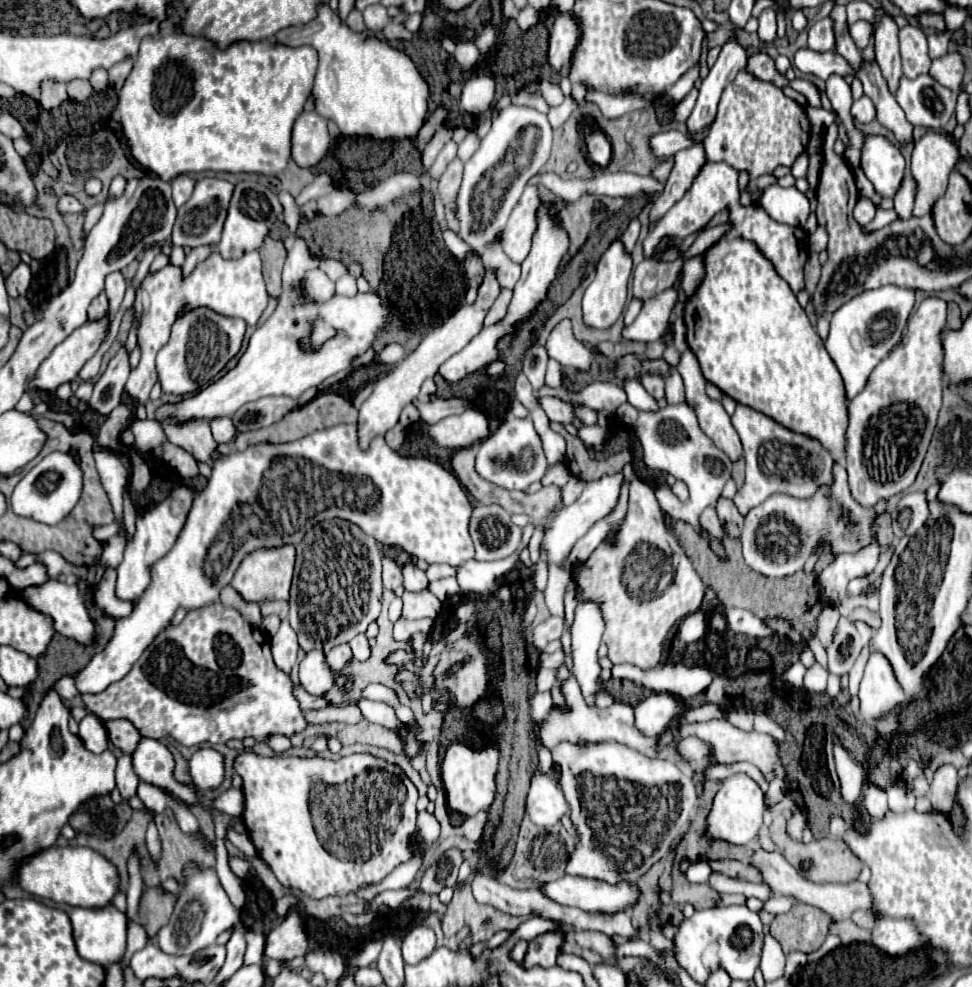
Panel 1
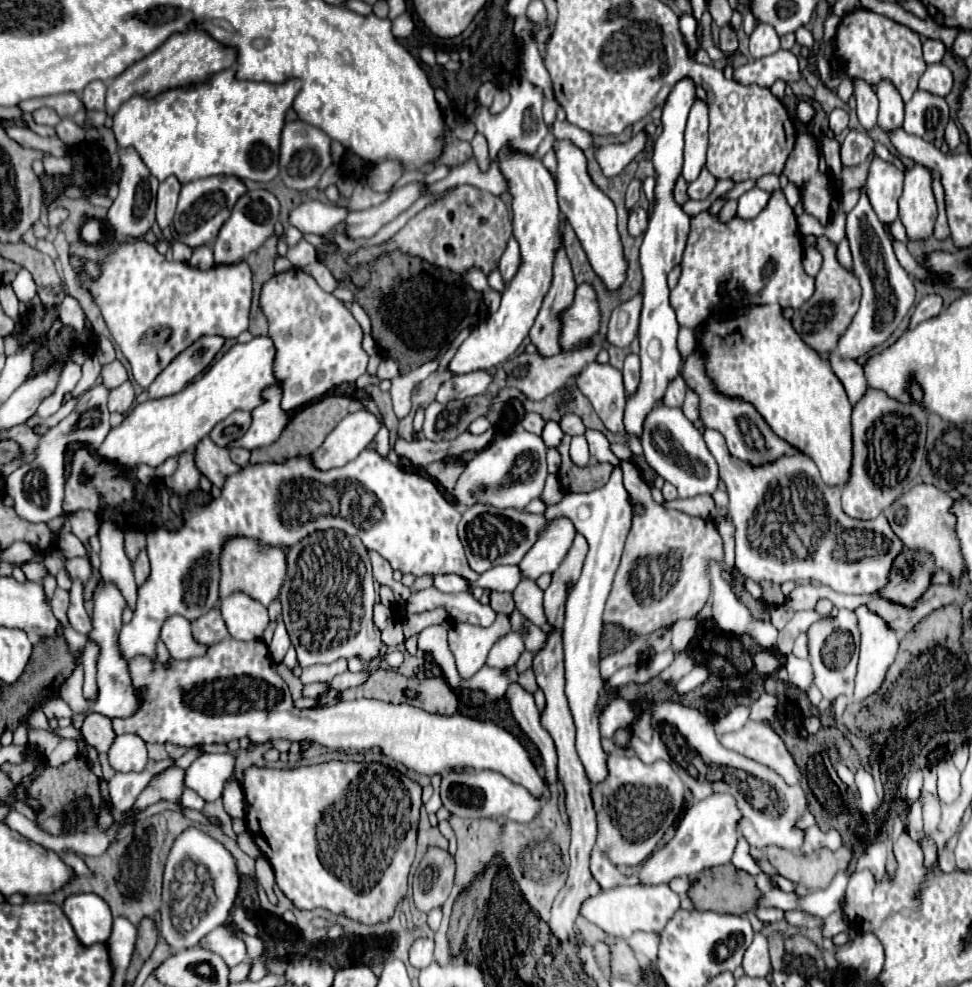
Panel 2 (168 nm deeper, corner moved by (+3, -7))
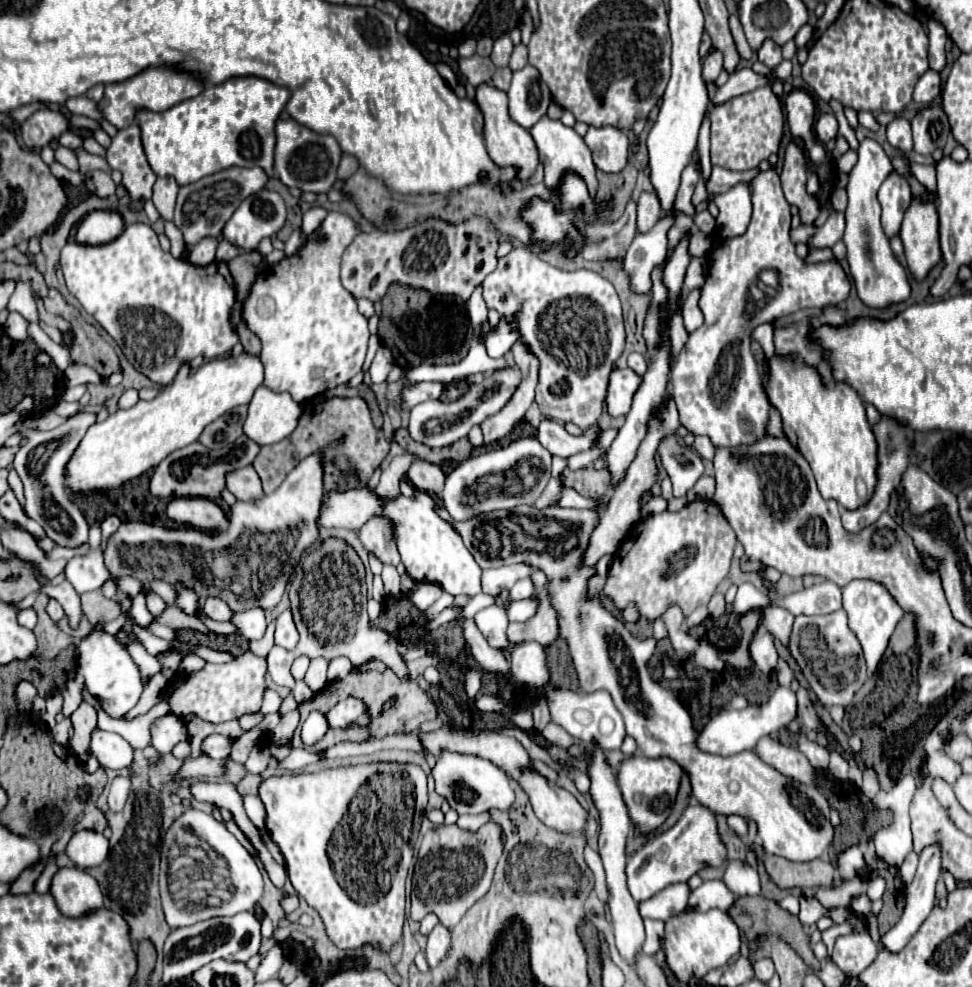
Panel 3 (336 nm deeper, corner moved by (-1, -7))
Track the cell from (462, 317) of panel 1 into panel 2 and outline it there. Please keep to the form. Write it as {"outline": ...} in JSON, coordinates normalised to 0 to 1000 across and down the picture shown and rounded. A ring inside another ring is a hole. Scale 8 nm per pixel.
{"outline":[[[365,417],[355,421],[334,448],[320,460],[322,472],[328,476],[341,476],[367,464],[376,456],[378,448],[386,444],[392,428],[382,417]]]}

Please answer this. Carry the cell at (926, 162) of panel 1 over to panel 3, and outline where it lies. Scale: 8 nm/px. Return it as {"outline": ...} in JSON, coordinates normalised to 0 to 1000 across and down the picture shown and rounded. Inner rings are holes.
{"outline":[[[939,199],[925,237],[931,247],[937,278],[943,284],[950,284],[968,261],[966,219],[962,207],[948,199]]]}

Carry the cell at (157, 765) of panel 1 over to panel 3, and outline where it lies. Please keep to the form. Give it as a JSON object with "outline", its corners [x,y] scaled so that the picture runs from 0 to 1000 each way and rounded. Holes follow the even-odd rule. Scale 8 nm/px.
{"outline":[[[100,740],[94,748],[94,762],[106,778],[124,780],[137,772],[137,756],[122,744]]]}

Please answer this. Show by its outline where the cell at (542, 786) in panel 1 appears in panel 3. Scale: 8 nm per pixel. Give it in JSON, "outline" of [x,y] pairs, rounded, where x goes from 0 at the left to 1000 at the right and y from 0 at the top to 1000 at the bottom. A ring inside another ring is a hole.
{"outline":[[[456,762],[450,768],[450,774],[443,784],[448,788],[450,804],[456,806],[472,827],[495,825],[495,823],[505,823],[505,821],[522,823],[530,815],[528,792],[524,790],[524,786],[515,778],[511,778],[507,772],[503,772],[499,768]]]}

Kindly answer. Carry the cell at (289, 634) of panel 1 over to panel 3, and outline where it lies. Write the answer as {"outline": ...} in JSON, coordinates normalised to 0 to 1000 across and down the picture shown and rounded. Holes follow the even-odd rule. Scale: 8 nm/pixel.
{"outline":[[[295,616],[287,626],[285,626],[285,638],[283,638],[283,652],[285,655],[291,655],[295,659],[301,659],[306,655],[306,648],[308,648],[308,642],[306,642],[306,636],[301,632],[301,626],[299,626],[299,618]]]}

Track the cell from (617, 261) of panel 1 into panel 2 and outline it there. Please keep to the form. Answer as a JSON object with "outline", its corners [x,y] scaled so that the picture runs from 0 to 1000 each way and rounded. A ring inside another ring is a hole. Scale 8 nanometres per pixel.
{"outline":[[[571,142],[569,152],[573,158],[573,174],[571,174],[571,186],[573,186],[573,205],[575,213],[583,219],[585,227],[594,235],[594,241],[600,247],[600,253],[604,255],[604,261],[610,270],[610,274],[618,280],[618,284],[624,288],[624,292],[635,294],[643,286],[643,261],[641,261],[641,249],[635,235],[635,217],[631,205],[612,188],[604,174],[604,160],[598,150],[594,150],[587,142]]]}

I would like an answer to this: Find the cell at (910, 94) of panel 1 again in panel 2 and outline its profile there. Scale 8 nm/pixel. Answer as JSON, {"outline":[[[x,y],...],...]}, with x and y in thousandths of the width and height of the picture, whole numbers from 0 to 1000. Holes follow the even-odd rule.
{"outline":[[[945,93],[931,105],[929,132],[954,144],[966,144],[976,124],[976,107],[968,97]]]}

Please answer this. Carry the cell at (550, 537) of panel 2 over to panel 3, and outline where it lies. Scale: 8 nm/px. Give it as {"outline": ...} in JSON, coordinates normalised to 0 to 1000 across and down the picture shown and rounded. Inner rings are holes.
{"outline":[[[526,571],[526,573],[515,573],[515,575],[505,575],[497,578],[497,600],[511,604],[517,596],[526,596],[532,588],[544,586],[550,580],[548,573],[542,571]]]}

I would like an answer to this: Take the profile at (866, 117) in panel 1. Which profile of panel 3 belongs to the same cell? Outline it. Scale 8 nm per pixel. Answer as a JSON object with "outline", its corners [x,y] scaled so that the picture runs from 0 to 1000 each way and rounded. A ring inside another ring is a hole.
{"outline":[[[843,116],[841,124],[838,124],[838,136],[845,144],[853,144],[861,138],[863,134],[863,126],[859,116]]]}

